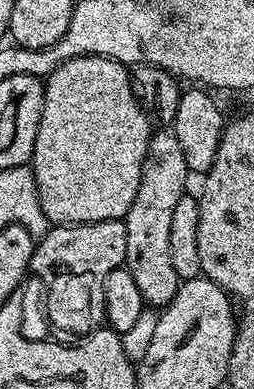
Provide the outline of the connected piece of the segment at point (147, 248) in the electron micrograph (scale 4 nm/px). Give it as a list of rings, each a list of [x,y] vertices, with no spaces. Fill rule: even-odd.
[[[157,129],[146,152],[138,196],[134,196],[134,204],[130,204],[128,215],[122,219],[126,228],[124,266],[137,281],[138,292],[142,292],[145,303],[152,308],[163,308],[170,300],[174,300],[174,292],[182,281],[170,261],[170,223],[178,200],[182,200],[189,189],[188,178],[190,171],[178,140],[171,129]]]

